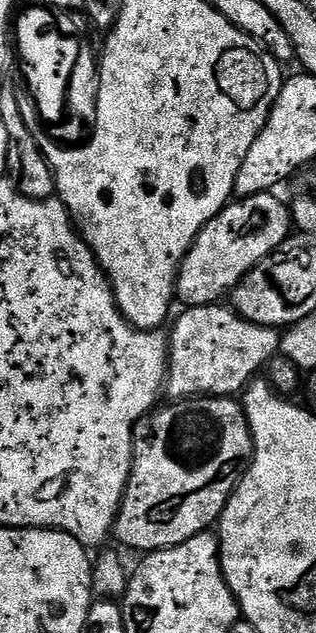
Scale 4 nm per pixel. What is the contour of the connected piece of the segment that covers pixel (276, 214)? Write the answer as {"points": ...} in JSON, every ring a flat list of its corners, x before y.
{"points":[[277,193,252,195,230,202,195,237,187,257,177,274,178,304,185,307,202,307,221,303,263,261,282,246,281,242,291,231,291,211]]}

